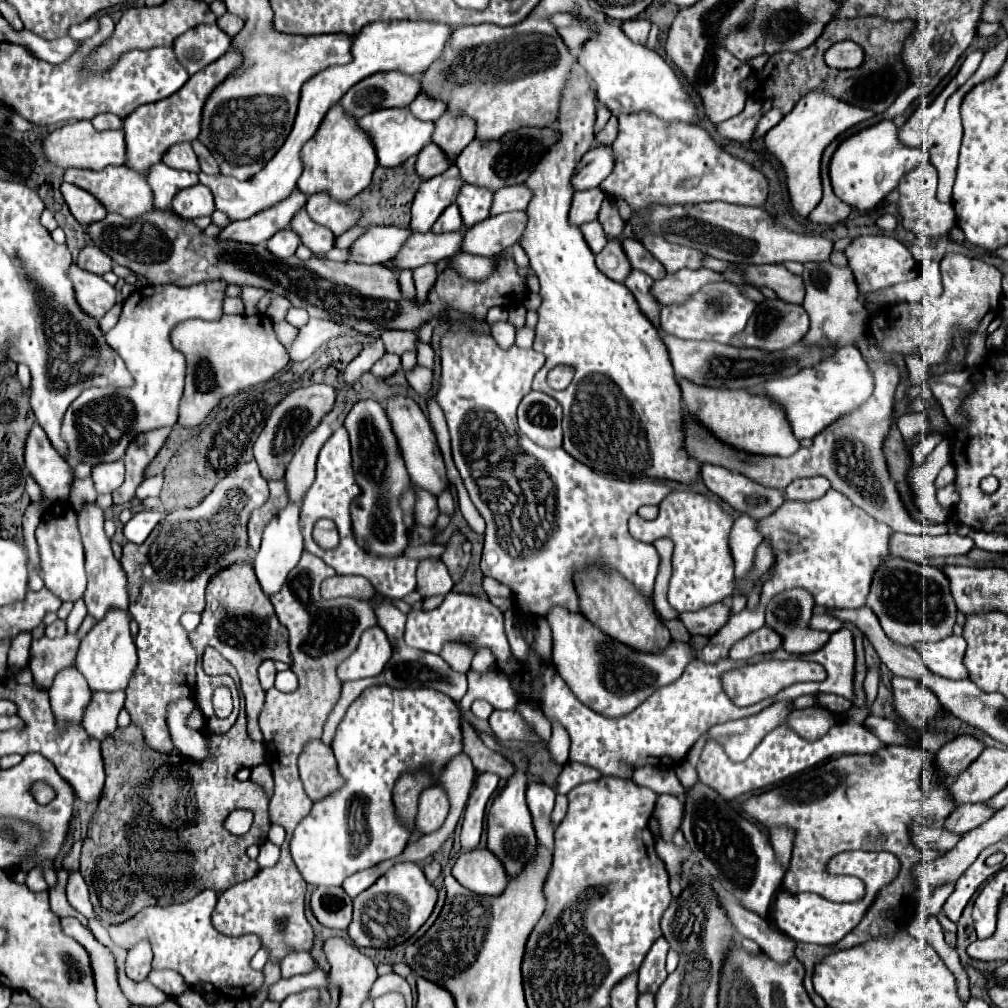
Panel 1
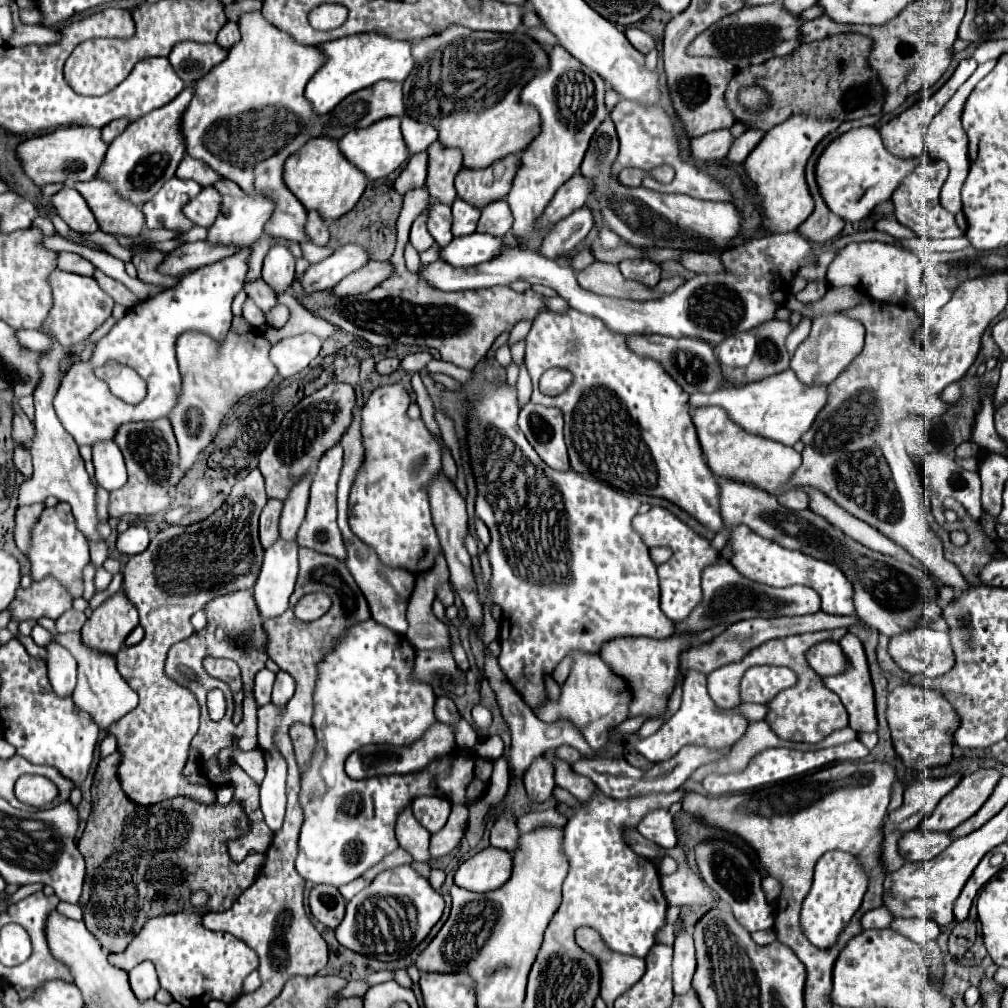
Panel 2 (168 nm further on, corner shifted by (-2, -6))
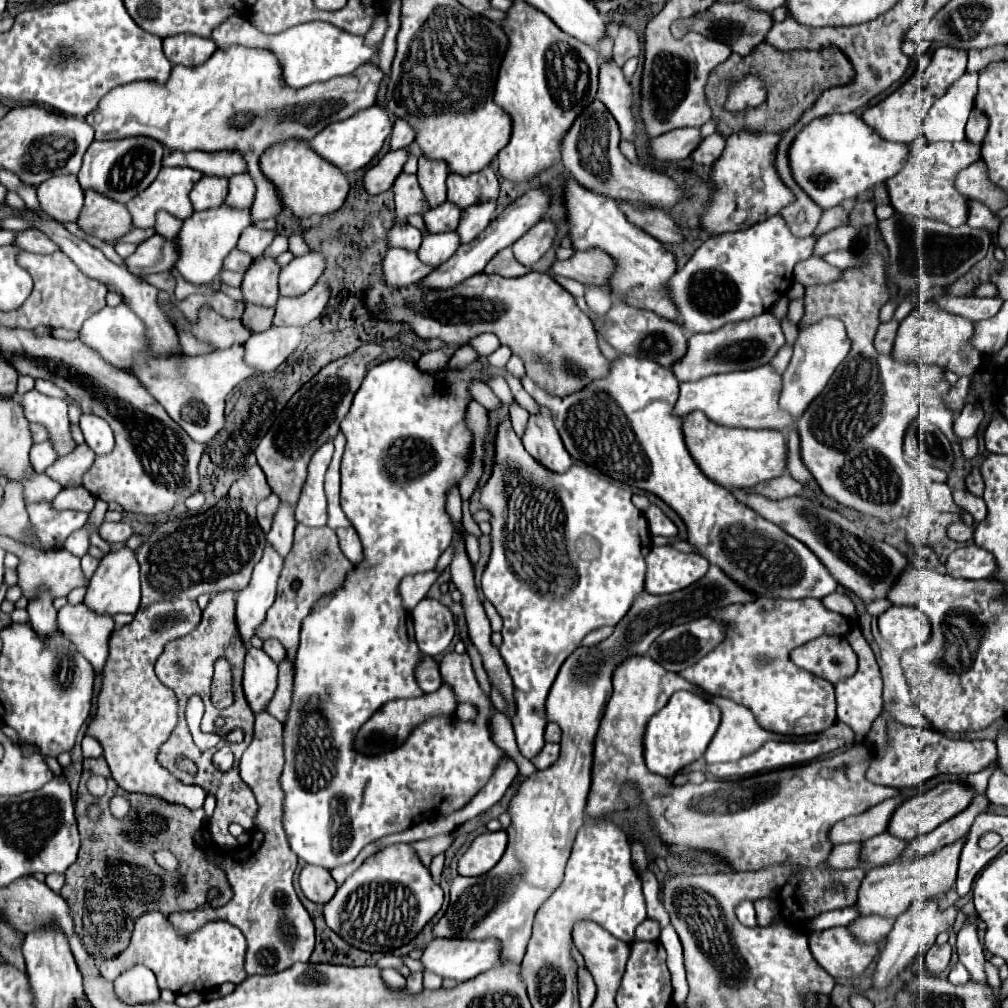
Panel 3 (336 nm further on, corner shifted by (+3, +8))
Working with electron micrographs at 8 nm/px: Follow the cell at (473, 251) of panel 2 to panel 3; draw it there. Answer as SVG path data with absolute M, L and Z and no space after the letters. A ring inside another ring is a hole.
M444 232L444 234L428 234L422 240L422 246L418 248L418 260L424 260L424 264L440 266L444 264L460 246L460 238L456 232Z

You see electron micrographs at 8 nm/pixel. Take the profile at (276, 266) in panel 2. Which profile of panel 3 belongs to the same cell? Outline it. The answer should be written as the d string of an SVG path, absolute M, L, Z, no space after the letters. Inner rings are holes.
M256 258L240 284L242 302L256 306L274 306L278 300L278 274L274 258Z

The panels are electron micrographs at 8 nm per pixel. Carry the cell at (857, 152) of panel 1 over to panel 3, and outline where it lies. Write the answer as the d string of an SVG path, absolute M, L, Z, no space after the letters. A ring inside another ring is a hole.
M830 114L830 116L812 120L810 124L806 124L806 128L802 128L796 134L788 150L792 178L824 210L842 204L842 200L848 200L848 198L854 200L868 188L892 178L904 166L906 156L908 156L906 144L896 144L880 138L870 126L864 124L864 120L858 114Z

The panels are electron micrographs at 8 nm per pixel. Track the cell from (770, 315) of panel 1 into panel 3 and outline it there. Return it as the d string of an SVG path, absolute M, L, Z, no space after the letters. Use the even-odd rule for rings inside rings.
M764 312L752 320L724 326L722 330L712 334L692 334L688 338L686 356L682 356L682 360L678 360L678 364L674 364L674 368L670 370L678 382L694 382L720 372L750 370L768 364L782 348L782 344L784 344L784 334L780 322L770 312Z

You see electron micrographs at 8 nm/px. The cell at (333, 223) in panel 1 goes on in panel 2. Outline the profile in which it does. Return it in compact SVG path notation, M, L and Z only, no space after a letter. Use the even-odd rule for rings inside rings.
M315 210L309 212L309 220L307 220L307 228L305 230L307 230L307 234L309 234L313 244L325 246L329 242L329 226Z

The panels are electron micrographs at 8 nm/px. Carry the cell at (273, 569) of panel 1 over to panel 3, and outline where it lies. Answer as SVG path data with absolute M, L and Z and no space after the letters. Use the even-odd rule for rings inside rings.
M266 546L262 560L254 566L250 584L236 592L236 624L244 644L250 642L276 598L276 582L282 562L284 558L272 546Z

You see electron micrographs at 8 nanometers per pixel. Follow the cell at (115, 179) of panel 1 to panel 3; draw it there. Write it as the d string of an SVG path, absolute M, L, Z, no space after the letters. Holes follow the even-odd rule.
M86 190L82 212L76 220L78 228L102 242L116 242L132 230L132 216L124 204Z

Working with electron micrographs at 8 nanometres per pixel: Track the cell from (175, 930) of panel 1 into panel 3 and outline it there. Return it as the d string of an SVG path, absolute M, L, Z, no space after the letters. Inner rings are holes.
M160 912L144 914L136 920L130 946L116 958L100 964L100 972L106 980L114 982L126 968L134 964L148 966L158 980L158 988L172 990L174 994L188 992L206 992L208 988L220 986L224 982L240 984L248 974L244 970L244 954L246 954L246 938L244 934L228 924L228 922L210 922L196 930L192 936L182 938L176 934L168 918Z

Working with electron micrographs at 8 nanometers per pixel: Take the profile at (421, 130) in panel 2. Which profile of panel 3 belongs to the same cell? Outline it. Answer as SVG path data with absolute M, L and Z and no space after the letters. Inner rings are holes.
M398 118L390 136L390 150L400 150L400 148L410 146L414 142L414 134L416 134L414 128L406 120Z

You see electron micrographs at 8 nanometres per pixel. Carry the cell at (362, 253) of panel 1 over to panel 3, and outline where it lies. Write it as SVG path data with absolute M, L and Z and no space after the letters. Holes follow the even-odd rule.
M308 252L294 258L288 266L280 270L278 288L280 296L300 296L308 292L324 270L324 256L318 252Z

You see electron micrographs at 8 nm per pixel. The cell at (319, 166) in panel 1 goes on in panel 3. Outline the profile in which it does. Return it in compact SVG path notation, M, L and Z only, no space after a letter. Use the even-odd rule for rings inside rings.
M288 140L284 144L270 146L260 156L260 168L262 174L278 186L282 204L286 210L292 212L292 216L312 218L312 216L326 216L330 212L336 212L348 194L348 180L344 172L338 172L336 166L320 158L314 150L310 150L308 142L304 140Z

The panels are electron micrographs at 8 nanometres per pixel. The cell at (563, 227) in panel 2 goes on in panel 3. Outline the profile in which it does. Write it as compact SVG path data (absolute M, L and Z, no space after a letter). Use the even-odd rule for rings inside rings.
M538 222L534 228L530 228L530 232L526 232L522 238L518 238L512 244L514 258L520 264L532 266L552 246L554 236L556 236L556 232L554 232L554 226L550 222Z

